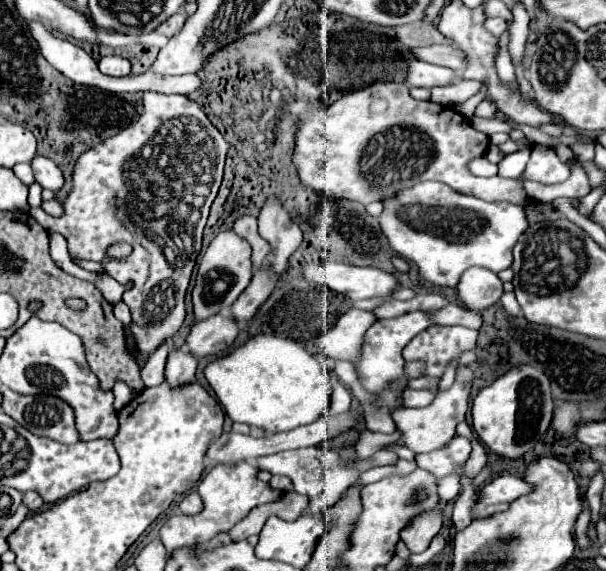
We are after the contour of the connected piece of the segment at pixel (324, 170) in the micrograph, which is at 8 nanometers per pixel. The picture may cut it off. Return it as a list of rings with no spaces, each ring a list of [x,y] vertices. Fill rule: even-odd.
[[[374,83],[370,87],[344,95],[328,107],[318,109],[310,117],[310,121],[306,121],[296,133],[294,161],[298,161],[298,173],[306,187],[330,193],[338,199],[358,201],[362,205],[368,205],[372,201],[386,201],[422,181],[442,181],[458,193],[474,195],[484,201],[508,201],[514,205],[524,205],[528,201],[528,195],[522,181],[498,175],[495,181],[490,181],[474,177],[468,171],[468,163],[484,155],[488,151],[488,145],[490,139],[484,133],[476,131],[470,121],[456,109],[412,99],[406,83]]]

